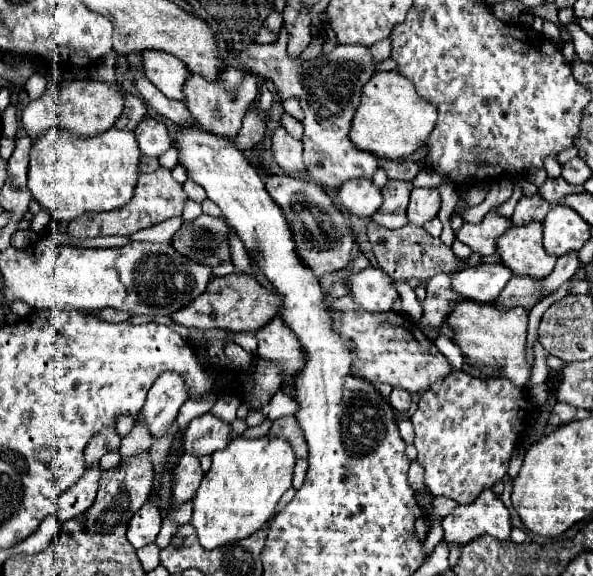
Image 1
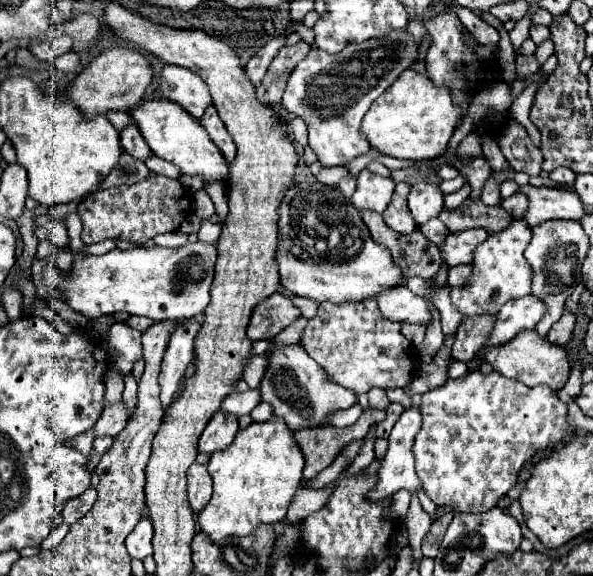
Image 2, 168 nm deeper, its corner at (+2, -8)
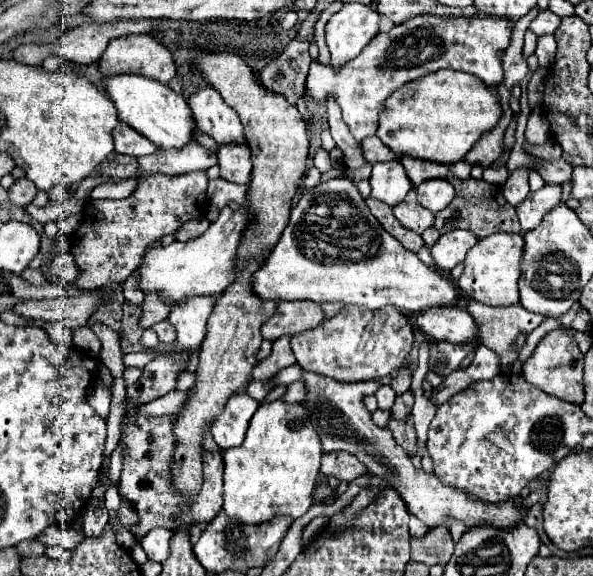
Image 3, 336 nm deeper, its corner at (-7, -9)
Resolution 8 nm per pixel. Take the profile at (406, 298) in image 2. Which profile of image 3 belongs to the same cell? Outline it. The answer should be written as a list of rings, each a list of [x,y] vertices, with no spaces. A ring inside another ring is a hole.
[[[434,307],[434,311],[416,313],[416,325],[432,341],[468,343],[478,339],[474,319],[458,307]]]

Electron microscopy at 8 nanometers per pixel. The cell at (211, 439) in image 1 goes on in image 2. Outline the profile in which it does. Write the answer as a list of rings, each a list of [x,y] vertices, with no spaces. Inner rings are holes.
[[[219,410],[217,414],[213,414],[213,418],[209,420],[207,428],[199,438],[199,452],[213,454],[217,450],[225,450],[233,442],[237,430],[239,430],[237,416]]]

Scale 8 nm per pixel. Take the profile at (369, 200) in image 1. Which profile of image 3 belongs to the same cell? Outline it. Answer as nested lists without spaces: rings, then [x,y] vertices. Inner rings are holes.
[[[400,161],[374,163],[372,175],[370,175],[370,185],[372,185],[370,197],[380,199],[390,207],[398,205],[406,197],[406,193],[412,189],[412,183]]]

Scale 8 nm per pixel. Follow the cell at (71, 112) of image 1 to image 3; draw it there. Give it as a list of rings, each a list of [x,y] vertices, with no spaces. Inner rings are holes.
[[[126,35],[126,37],[112,39],[108,43],[104,55],[98,61],[98,69],[100,69],[102,77],[132,73],[132,75],[142,75],[146,79],[154,79],[164,85],[168,85],[170,79],[176,75],[176,67],[174,67],[174,59],[172,59],[170,51],[152,35]]]

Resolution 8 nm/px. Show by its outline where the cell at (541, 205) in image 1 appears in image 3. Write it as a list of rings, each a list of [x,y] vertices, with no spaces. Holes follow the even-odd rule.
[[[524,169],[514,171],[506,179],[506,183],[502,187],[502,193],[504,193],[504,197],[506,197],[506,201],[510,205],[516,207],[518,203],[522,203],[528,197],[528,193],[530,193],[530,187],[528,187],[528,171],[524,171]]]

